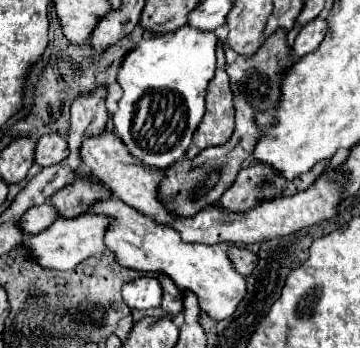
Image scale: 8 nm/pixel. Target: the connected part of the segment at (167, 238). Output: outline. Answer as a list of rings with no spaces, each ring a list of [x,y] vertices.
[[[117,196],[109,198],[109,200],[101,200],[93,206],[93,212],[95,214],[107,214],[113,220],[113,224],[107,228],[107,234],[105,234],[105,246],[109,250],[113,250],[117,262],[125,268],[133,268],[133,270],[141,270],[141,272],[157,272],[157,274],[167,274],[179,288],[189,288],[191,292],[197,294],[199,298],[199,304],[201,308],[215,320],[223,320],[223,318],[229,318],[235,308],[239,306],[239,302],[243,300],[245,296],[245,278],[241,274],[235,272],[235,268],[231,266],[231,260],[229,256],[219,248],[219,246],[205,246],[205,244],[187,244],[179,238],[179,234],[169,228],[169,226],[161,226],[157,222],[153,222],[153,218],[149,216],[143,216],[139,214],[135,208],[127,206],[125,202],[121,202]]]

